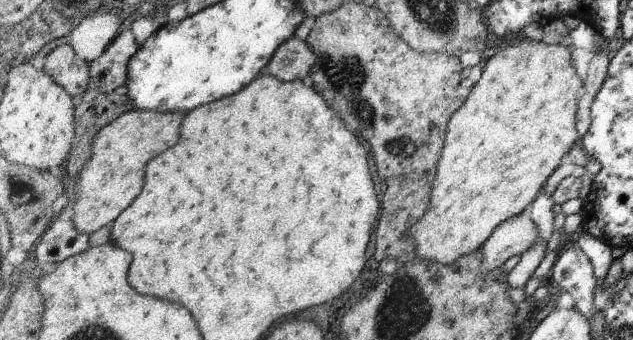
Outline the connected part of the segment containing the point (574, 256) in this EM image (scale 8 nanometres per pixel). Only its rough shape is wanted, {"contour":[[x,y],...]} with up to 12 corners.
{"contour":[[570,244],[551,280],[592,322],[596,278],[589,255]]}

